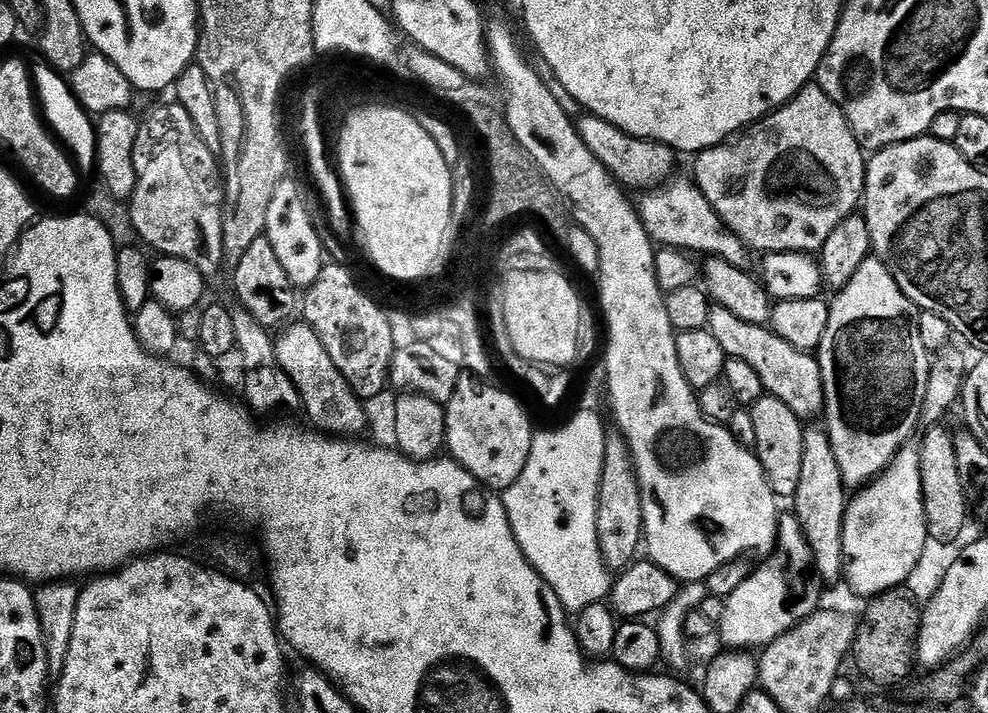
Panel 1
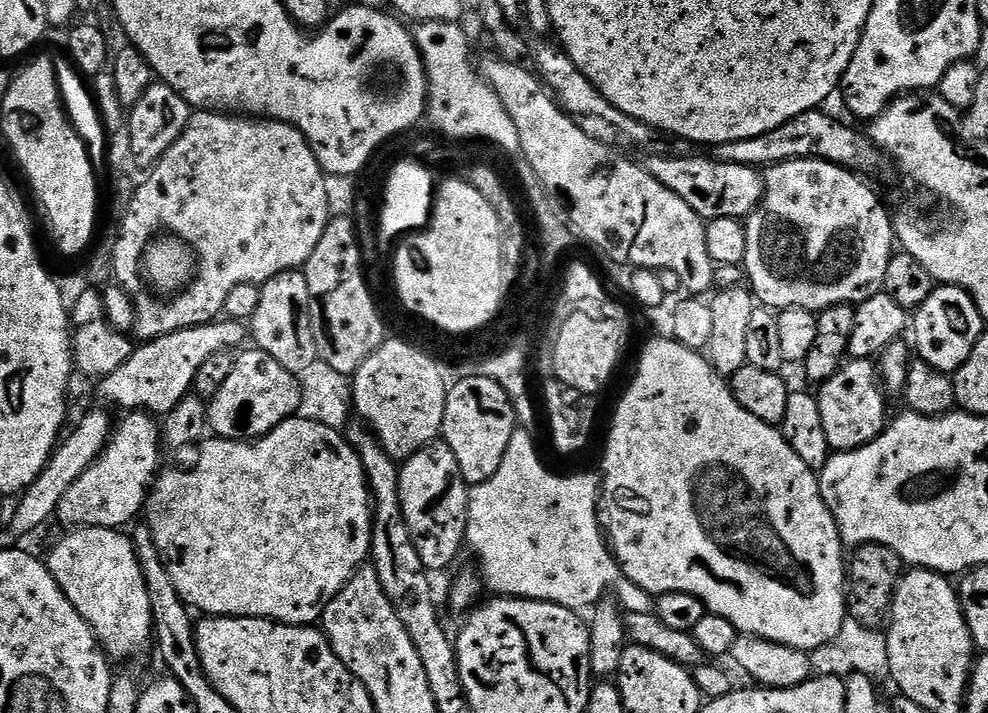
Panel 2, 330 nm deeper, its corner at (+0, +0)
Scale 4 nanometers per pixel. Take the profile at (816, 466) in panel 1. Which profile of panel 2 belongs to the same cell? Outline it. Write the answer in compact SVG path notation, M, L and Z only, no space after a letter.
M849 359L819 385L816 401L818 410L822 410L822 424L833 453L854 452L879 438L889 419L883 395L885 393L878 383L878 368L872 360Z

